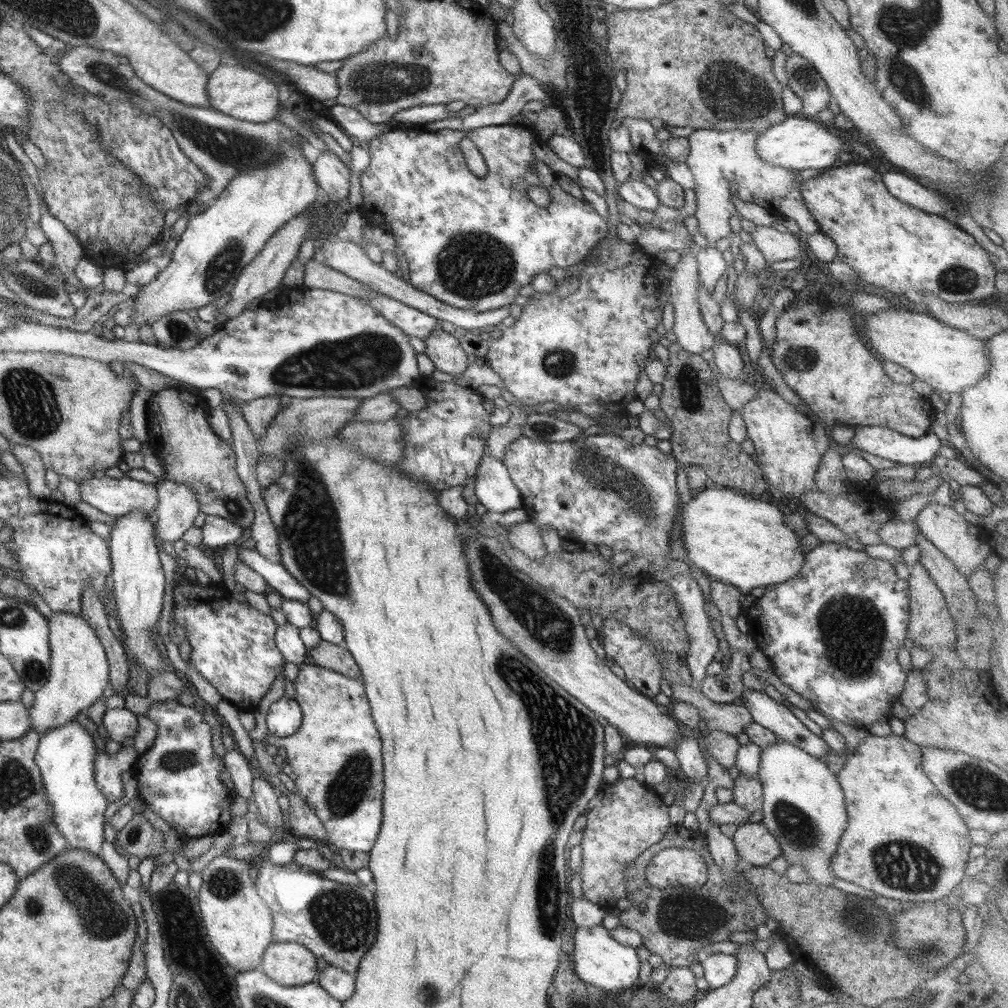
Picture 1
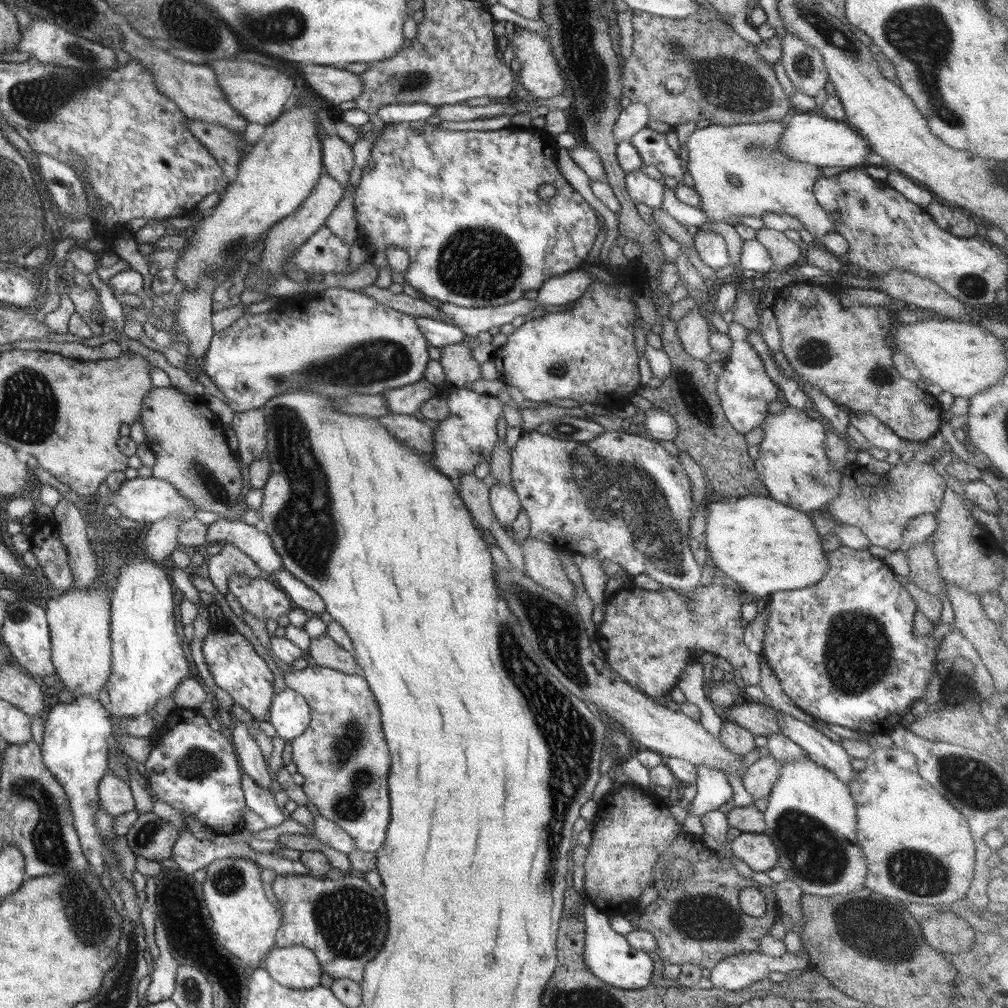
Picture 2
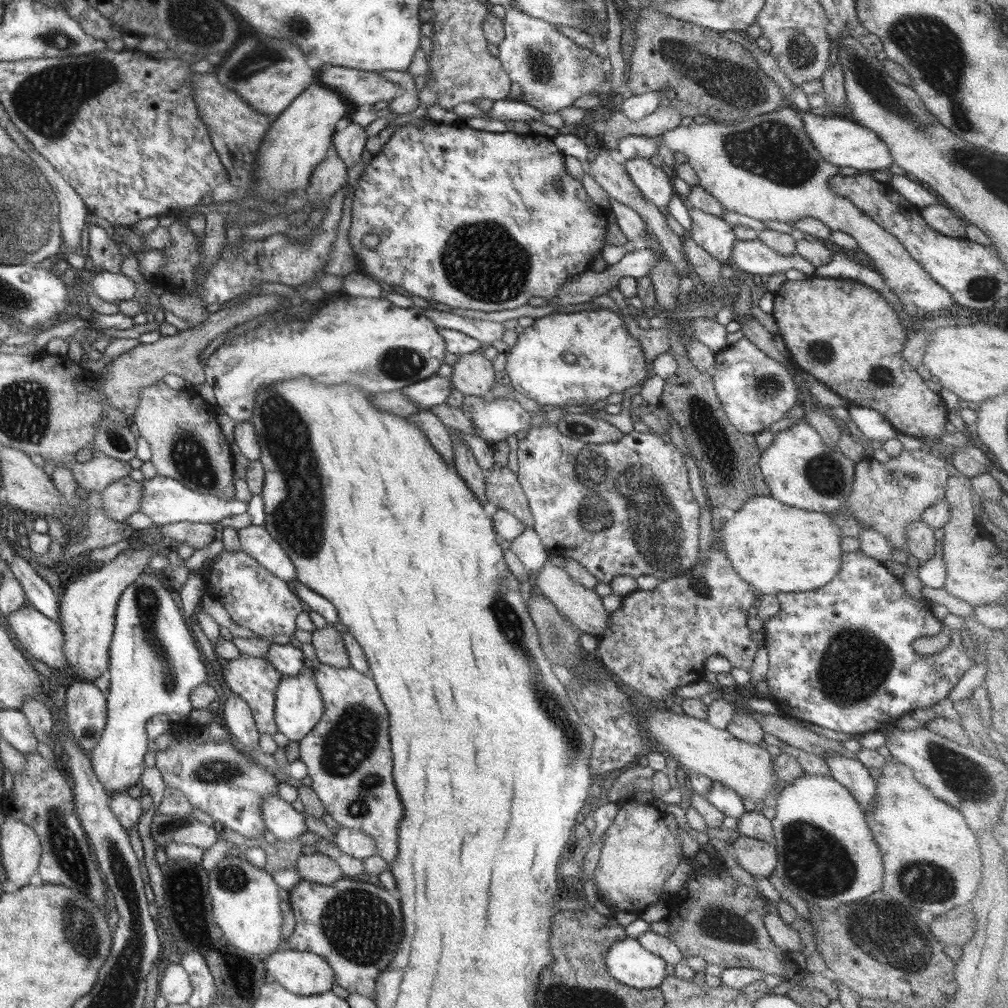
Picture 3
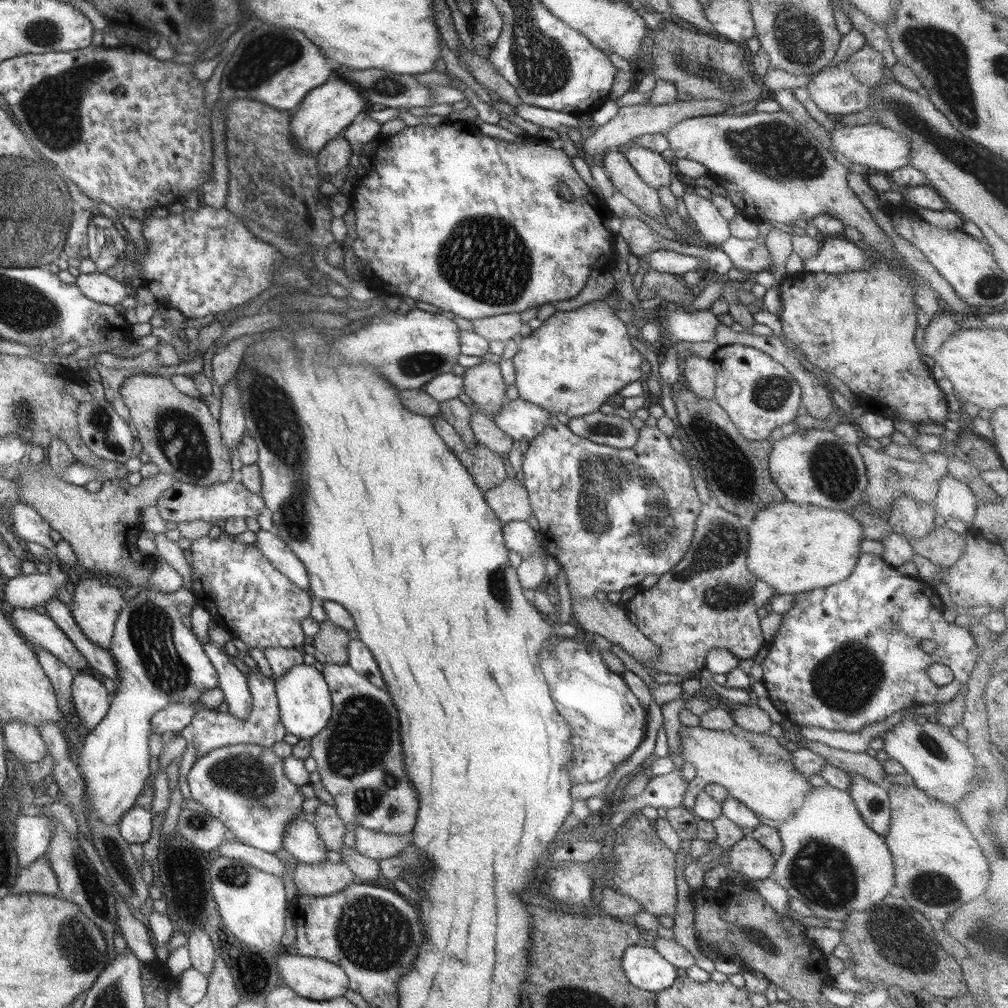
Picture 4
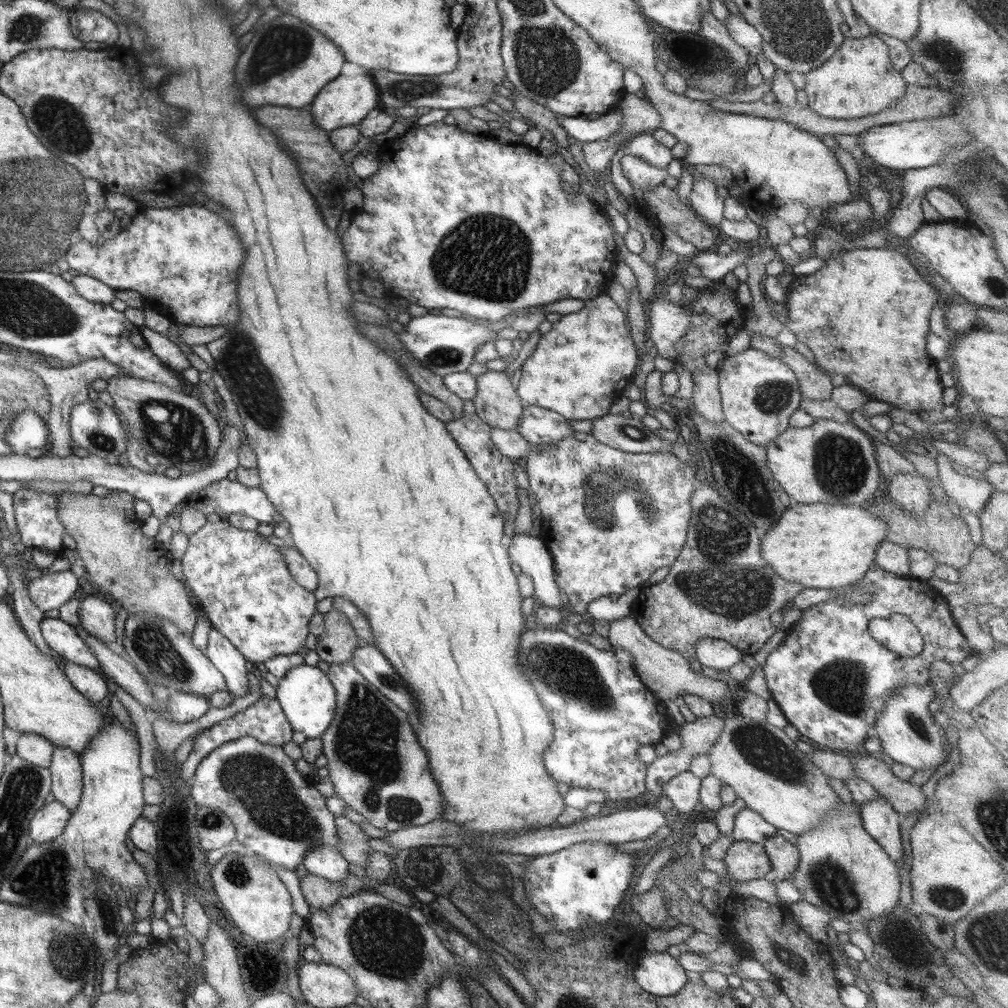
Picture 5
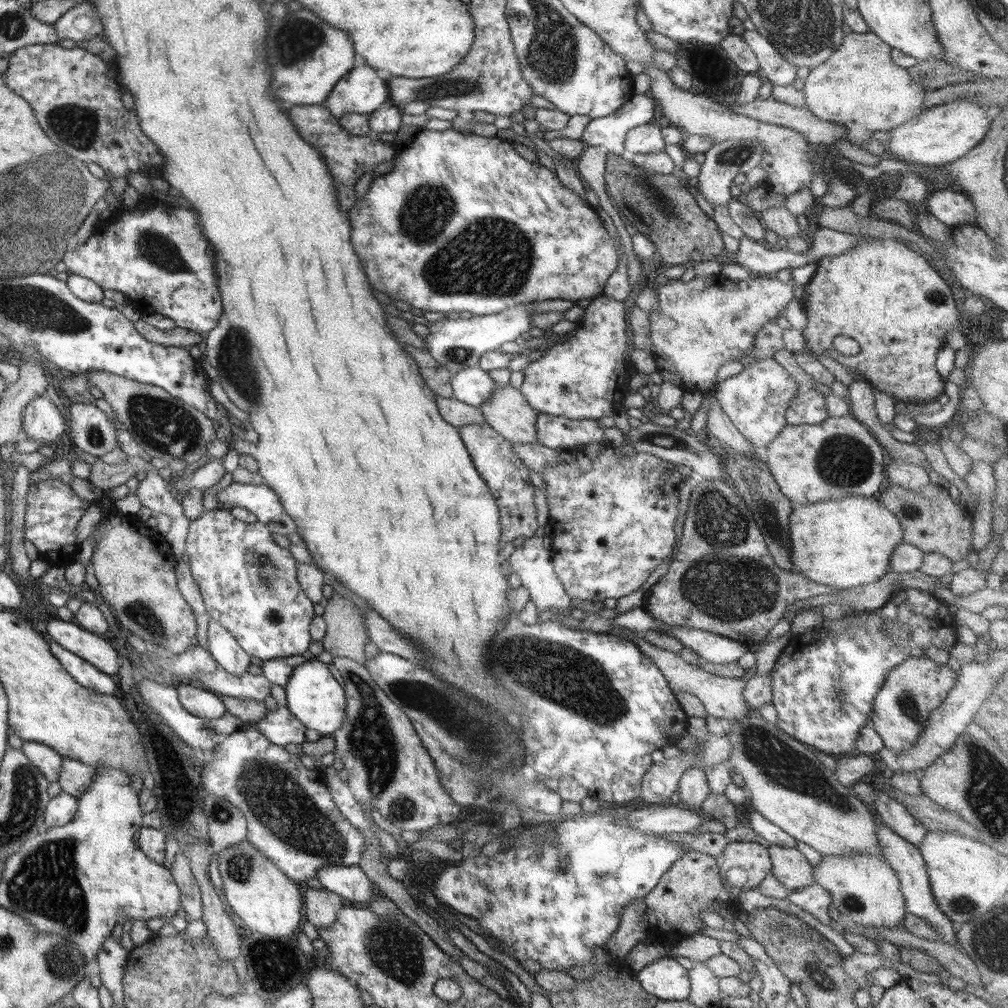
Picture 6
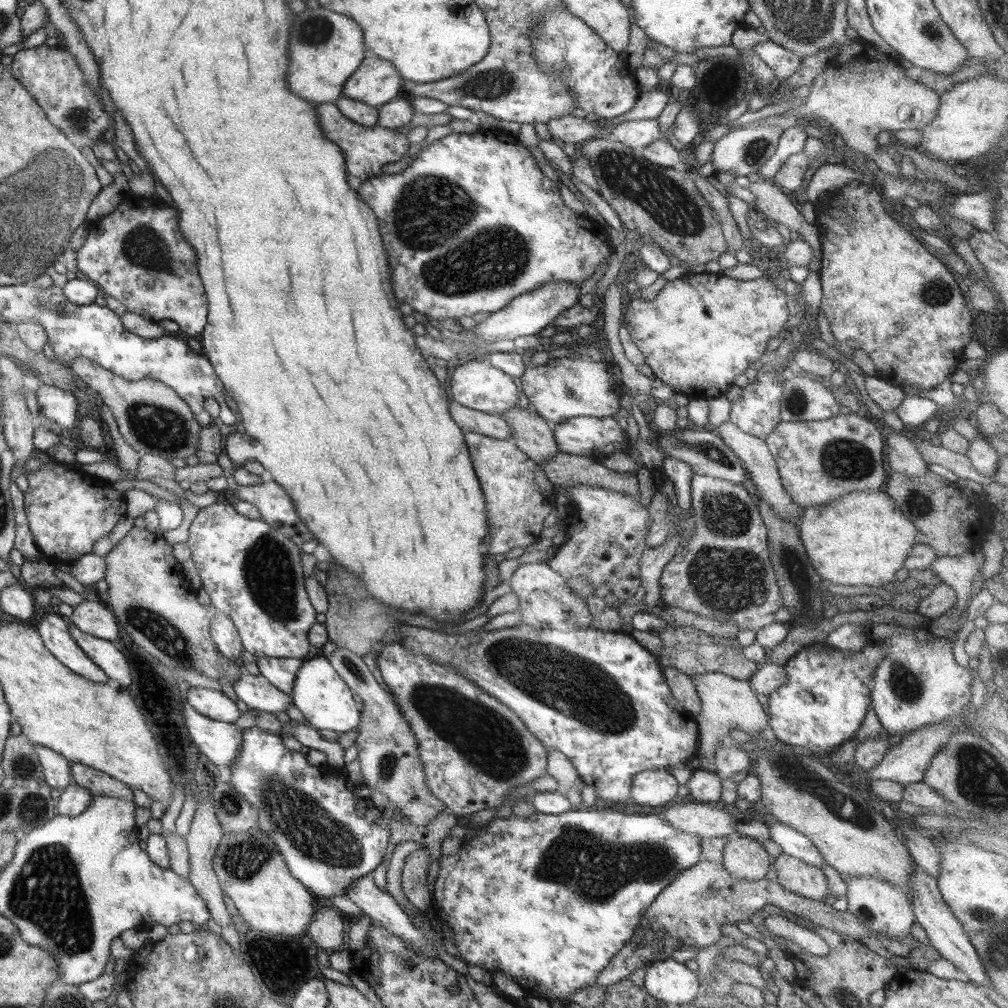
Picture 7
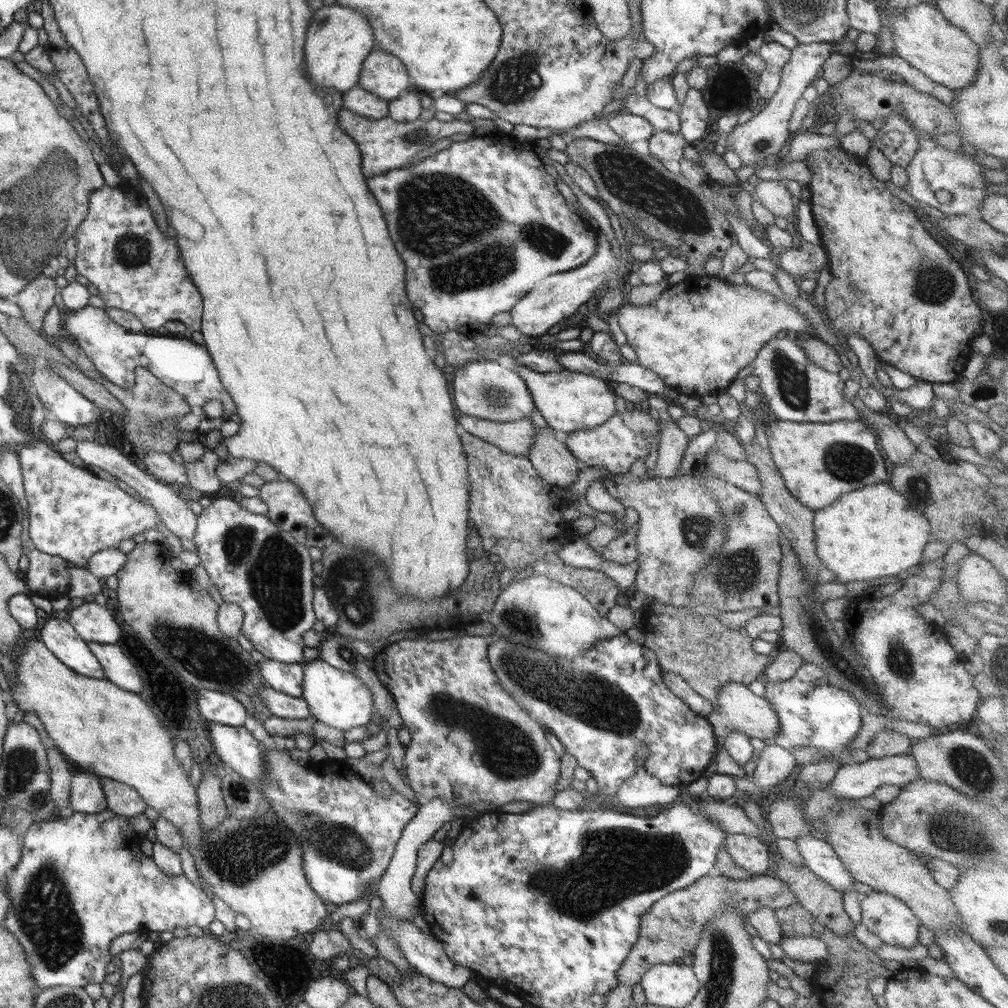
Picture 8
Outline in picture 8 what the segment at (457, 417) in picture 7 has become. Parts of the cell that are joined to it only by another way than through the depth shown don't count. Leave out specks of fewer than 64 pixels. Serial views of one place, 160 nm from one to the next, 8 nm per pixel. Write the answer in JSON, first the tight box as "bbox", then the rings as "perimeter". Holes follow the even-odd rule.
{"bbox":[458,413,536,456],"perimeter":[[[462,413],[458,418],[461,425],[469,434],[481,438],[510,454],[527,456],[529,448],[536,436],[536,428],[531,418],[516,420],[516,422],[500,423],[466,416]]]}

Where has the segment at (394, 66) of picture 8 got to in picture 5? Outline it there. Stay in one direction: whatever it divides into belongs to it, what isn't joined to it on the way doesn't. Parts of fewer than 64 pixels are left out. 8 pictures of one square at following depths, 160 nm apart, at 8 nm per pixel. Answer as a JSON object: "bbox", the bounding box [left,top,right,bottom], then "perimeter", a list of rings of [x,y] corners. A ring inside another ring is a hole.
{"bbox":[308,73,381,131],"perimeter":[[[368,73],[346,76],[338,75],[335,80],[326,84],[308,105],[313,122],[321,130],[332,131],[342,126],[360,124],[363,118],[375,113],[381,107],[378,96],[378,89],[374,85],[374,78]]]}

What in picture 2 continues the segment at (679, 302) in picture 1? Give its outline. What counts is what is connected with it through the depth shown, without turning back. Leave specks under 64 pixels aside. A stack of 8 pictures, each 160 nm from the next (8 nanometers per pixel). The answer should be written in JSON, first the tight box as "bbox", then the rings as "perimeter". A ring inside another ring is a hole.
{"bbox":[678,307,713,360],"perimeter":[[[698,307],[690,310],[680,322],[678,322],[678,337],[687,354],[696,360],[706,360],[713,349],[710,347],[708,337],[713,328],[706,322],[706,318],[700,314]]]}

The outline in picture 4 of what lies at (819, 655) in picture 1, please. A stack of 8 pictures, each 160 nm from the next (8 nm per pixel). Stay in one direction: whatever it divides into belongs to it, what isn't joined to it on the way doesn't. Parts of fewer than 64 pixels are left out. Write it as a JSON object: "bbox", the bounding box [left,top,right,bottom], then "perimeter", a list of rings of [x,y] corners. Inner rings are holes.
{"bbox":[761,553,982,733],"perimeter":[[[860,553],[858,562],[854,565],[854,570],[846,580],[828,586],[828,588],[818,588],[812,591],[798,593],[795,596],[791,607],[783,612],[782,621],[777,633],[772,637],[771,642],[767,644],[768,654],[761,666],[763,675],[761,680],[768,691],[768,698],[777,710],[788,718],[794,725],[804,725],[811,727],[820,727],[833,731],[842,731],[849,733],[860,732],[868,725],[874,725],[876,722],[892,716],[894,712],[898,712],[913,705],[932,704],[933,702],[947,703],[950,702],[959,692],[960,687],[965,684],[970,678],[970,673],[976,666],[976,659],[981,655],[982,648],[978,646],[974,636],[969,631],[968,626],[960,626],[956,623],[948,623],[942,617],[946,607],[940,600],[935,588],[926,581],[922,581],[914,576],[902,575],[893,566],[886,564],[882,558],[873,554]],[[922,640],[933,640],[936,645],[936,650],[932,654],[926,654],[919,649],[919,644]],[[931,664],[948,665],[953,672],[954,678],[950,684],[946,686],[938,686],[934,684],[928,676],[927,670]]]}

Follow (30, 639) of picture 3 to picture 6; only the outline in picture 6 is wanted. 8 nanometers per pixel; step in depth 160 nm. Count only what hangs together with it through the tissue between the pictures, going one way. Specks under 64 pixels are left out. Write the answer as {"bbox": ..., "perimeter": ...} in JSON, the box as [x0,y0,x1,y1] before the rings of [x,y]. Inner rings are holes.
{"bbox":[43,618,118,676],"perimeter":[[[54,618],[43,631],[47,638],[55,640],[62,648],[77,653],[82,660],[89,661],[108,676],[118,672],[118,654],[106,642],[106,638],[84,629],[74,620]]]}

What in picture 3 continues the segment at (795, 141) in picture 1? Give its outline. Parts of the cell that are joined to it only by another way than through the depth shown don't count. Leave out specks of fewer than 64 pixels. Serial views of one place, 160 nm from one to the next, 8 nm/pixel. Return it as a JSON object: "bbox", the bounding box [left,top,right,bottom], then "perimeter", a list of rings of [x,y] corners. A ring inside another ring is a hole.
{"bbox":[801,110,893,176],"perimeter":[[[808,110],[801,113],[801,119],[815,150],[826,162],[834,166],[850,166],[861,173],[866,170],[872,170],[872,172],[876,170],[879,176],[880,170],[884,170],[893,163],[887,144],[880,140],[875,132],[856,124],[846,116],[816,116]]]}

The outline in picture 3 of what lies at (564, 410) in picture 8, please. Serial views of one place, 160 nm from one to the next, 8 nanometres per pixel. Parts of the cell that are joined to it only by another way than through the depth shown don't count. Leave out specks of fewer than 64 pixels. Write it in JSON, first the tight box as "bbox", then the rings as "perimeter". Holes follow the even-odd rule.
{"bbox":[505,307,647,409],"perimeter":[[[603,307],[573,314],[543,311],[542,315],[535,318],[532,326],[524,328],[524,332],[518,335],[516,344],[510,348],[505,371],[513,388],[542,406],[552,404],[567,409],[569,406],[594,406],[595,402],[608,398],[610,394],[624,392],[626,388],[642,383],[647,377],[644,352],[640,341],[628,334],[626,328],[630,328],[630,324],[624,322],[616,312]]]}

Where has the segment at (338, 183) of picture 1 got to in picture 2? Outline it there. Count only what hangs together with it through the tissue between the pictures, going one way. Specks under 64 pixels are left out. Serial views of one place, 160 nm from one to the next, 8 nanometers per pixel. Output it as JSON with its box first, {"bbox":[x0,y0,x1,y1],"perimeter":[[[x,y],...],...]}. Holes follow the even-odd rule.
{"bbox":[321,135,355,187],"perimeter":[[[332,135],[323,138],[321,145],[323,170],[346,187],[349,184],[350,171],[355,165],[352,144]]]}

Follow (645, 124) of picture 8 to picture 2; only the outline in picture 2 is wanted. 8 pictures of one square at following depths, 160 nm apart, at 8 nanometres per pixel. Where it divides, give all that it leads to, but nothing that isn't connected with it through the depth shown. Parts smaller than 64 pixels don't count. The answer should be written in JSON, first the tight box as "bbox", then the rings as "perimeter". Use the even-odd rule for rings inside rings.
{"bbox":[625,168,664,209],"perimeter":[[[640,168],[626,173],[625,185],[628,194],[636,205],[644,204],[652,209],[662,209],[664,194],[662,184],[642,173]]]}

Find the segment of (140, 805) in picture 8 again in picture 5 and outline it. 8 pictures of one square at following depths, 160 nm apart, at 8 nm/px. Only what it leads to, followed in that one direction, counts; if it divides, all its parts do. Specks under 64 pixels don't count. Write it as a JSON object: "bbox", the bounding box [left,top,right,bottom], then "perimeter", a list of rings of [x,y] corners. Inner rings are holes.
{"bbox":[49,746,84,814],"perimeter":[[[54,746],[49,772],[52,794],[73,814],[83,794],[84,776],[80,755],[71,748]]]}

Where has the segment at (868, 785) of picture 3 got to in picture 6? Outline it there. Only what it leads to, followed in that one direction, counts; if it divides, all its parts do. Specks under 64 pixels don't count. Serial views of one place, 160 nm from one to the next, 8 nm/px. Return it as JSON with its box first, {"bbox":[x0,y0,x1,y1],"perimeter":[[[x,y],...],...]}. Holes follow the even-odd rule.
{"bbox":[878,822,958,946],"perimeter":[[[878,822],[878,847],[882,849],[882,857],[888,861],[888,864],[896,871],[897,877],[900,881],[900,888],[905,898],[906,910],[914,916],[924,918],[926,922],[935,926],[935,929],[941,934],[941,940],[946,943],[952,943],[958,946],[957,938],[955,935],[956,924],[950,921],[936,905],[935,898],[933,897],[930,879],[927,873],[927,868],[922,854],[918,851],[917,846],[906,842],[892,832],[886,823]]]}

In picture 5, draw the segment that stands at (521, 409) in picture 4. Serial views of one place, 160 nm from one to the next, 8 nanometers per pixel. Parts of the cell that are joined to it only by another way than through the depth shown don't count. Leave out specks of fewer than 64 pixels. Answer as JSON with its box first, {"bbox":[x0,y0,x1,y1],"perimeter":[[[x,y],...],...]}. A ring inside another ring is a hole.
{"bbox":[517,404,574,446],"perimeter":[[[526,404],[522,409],[522,420],[518,422],[517,432],[533,446],[553,445],[574,434],[569,421],[557,412]]]}

